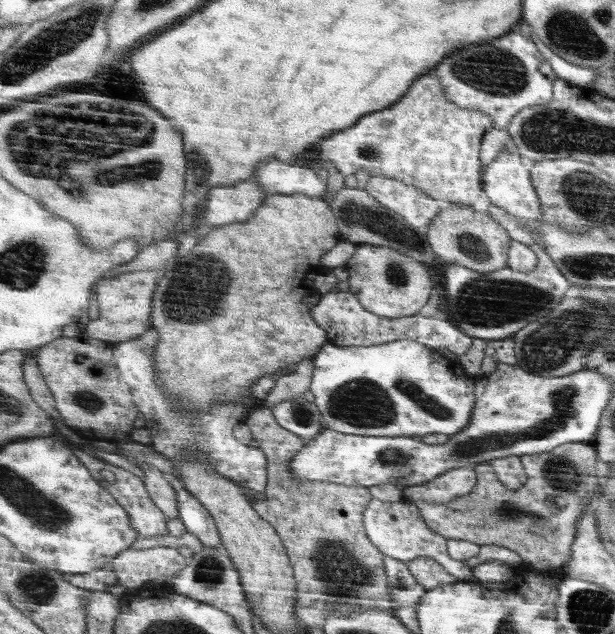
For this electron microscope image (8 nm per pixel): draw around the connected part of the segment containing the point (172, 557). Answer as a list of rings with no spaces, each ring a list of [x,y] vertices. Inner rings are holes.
[[[151,547],[128,550],[115,558],[114,569],[121,584],[128,589],[141,588],[148,581],[173,579],[189,563],[178,549]]]

